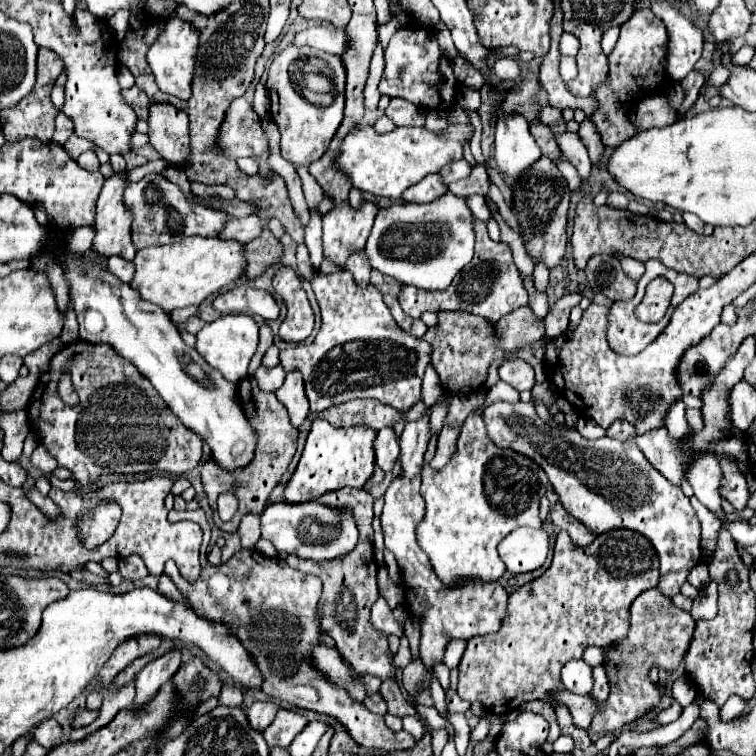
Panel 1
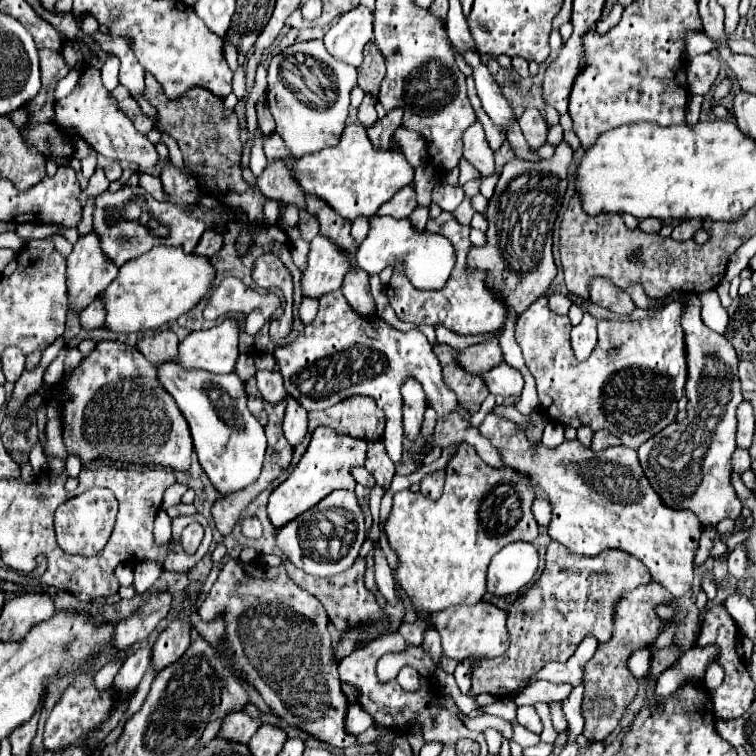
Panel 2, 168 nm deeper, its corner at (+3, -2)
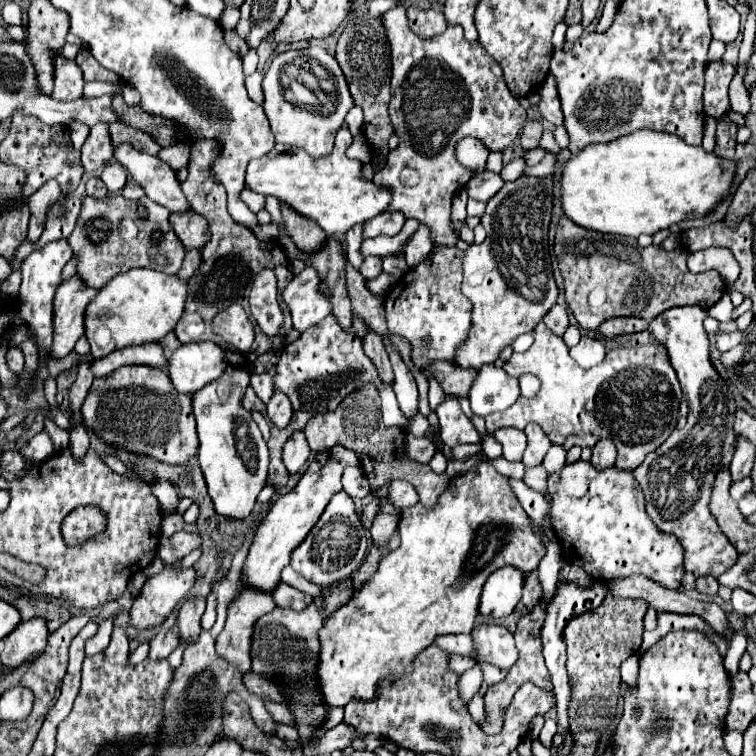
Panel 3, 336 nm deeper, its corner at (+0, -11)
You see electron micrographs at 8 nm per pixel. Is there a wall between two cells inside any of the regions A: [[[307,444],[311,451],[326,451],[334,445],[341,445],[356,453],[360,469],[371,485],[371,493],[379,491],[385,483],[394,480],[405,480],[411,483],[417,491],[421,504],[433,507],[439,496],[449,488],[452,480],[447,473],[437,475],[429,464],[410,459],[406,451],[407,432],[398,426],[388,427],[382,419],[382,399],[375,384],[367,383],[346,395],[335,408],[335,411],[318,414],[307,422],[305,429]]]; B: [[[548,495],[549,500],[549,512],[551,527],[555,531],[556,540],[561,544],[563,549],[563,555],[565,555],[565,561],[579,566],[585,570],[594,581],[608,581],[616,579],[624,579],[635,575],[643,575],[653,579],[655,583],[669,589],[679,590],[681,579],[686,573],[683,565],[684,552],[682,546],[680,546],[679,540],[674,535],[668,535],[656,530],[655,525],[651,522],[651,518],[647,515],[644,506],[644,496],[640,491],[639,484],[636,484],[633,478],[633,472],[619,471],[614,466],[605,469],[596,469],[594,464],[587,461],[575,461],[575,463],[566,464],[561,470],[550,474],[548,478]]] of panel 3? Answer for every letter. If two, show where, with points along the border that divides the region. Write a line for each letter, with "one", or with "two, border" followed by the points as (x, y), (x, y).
A: one
B: one

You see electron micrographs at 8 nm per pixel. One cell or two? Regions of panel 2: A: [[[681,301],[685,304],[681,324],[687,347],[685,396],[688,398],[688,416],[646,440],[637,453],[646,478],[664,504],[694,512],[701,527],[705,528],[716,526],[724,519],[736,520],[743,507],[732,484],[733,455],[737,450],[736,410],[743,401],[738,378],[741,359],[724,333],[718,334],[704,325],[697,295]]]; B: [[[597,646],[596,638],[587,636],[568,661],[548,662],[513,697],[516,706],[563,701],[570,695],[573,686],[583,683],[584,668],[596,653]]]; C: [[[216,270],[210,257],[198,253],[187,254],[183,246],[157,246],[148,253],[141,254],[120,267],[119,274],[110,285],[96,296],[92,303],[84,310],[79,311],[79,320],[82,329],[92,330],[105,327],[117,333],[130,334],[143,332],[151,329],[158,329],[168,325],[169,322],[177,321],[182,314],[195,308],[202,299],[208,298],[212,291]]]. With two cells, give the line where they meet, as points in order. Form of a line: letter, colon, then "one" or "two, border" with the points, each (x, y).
A: one
B: two, border (529, 683), (542, 678), (558, 683), (568, 682), (573, 685)
C: two, border (102, 295), (101, 298), (106, 313), (102, 322), (103, 326)

